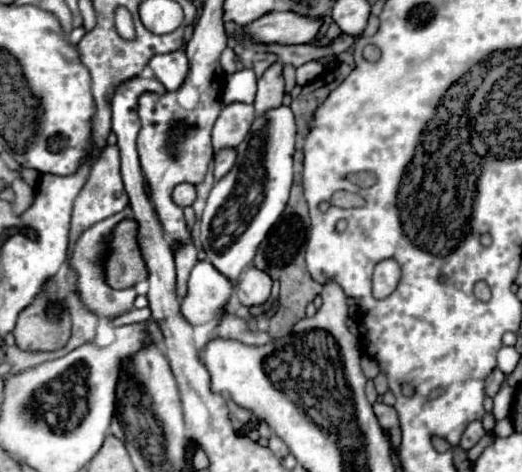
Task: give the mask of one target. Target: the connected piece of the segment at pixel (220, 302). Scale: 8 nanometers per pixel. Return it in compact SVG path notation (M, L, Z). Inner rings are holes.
M200 261L190 273L188 293L182 299L180 313L190 325L212 323L226 311L232 293L234 285L208 261Z

